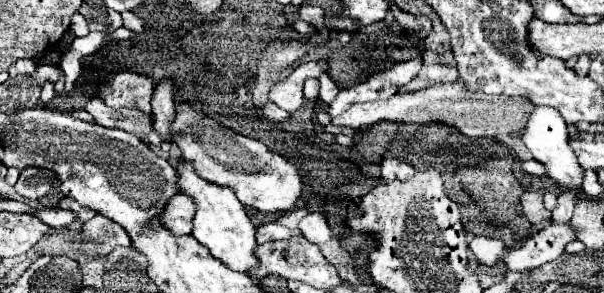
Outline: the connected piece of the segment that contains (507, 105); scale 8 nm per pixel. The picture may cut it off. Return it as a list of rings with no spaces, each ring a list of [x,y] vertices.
[[[461,78],[451,84],[435,84],[431,88],[411,92],[411,94],[395,94],[389,100],[375,100],[375,102],[363,102],[353,104],[347,112],[333,118],[335,126],[349,126],[349,128],[361,128],[371,126],[381,120],[393,120],[393,122],[407,122],[407,124],[427,124],[427,122],[443,122],[449,126],[455,126],[465,136],[499,136],[499,134],[511,134],[525,126],[529,120],[529,114],[533,112],[533,102],[527,98],[517,96],[489,96],[485,92],[473,92],[469,90]]]

